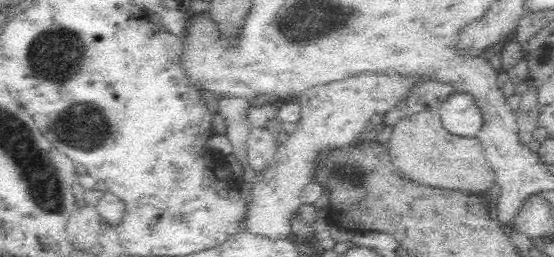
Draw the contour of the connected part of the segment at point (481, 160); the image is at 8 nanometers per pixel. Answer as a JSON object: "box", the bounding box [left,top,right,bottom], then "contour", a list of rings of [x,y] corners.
{"box":[388,110,497,196],"contour":[[[437,110],[422,111],[403,117],[398,126],[394,126],[388,143],[398,170],[404,170],[402,174],[420,184],[441,189],[458,188],[460,191],[478,196],[497,184],[496,173],[478,139],[448,132]]]}

